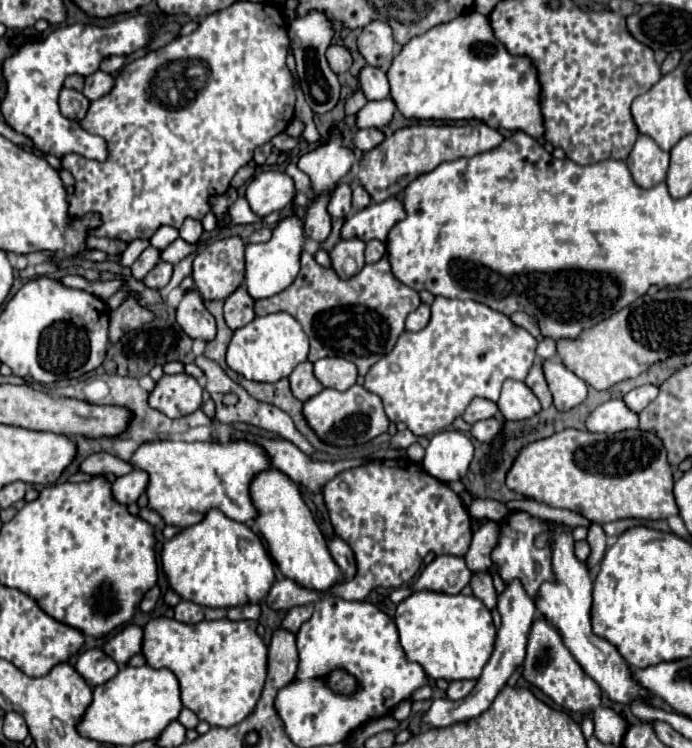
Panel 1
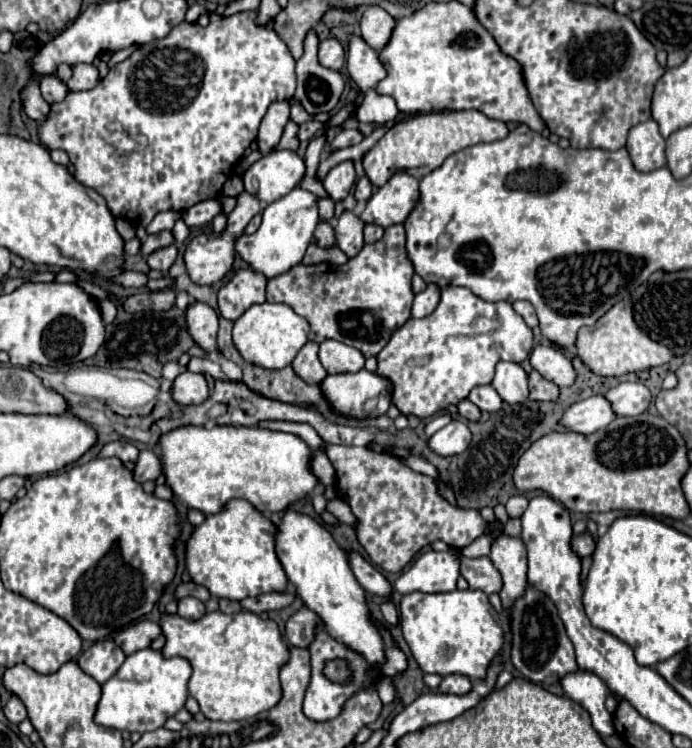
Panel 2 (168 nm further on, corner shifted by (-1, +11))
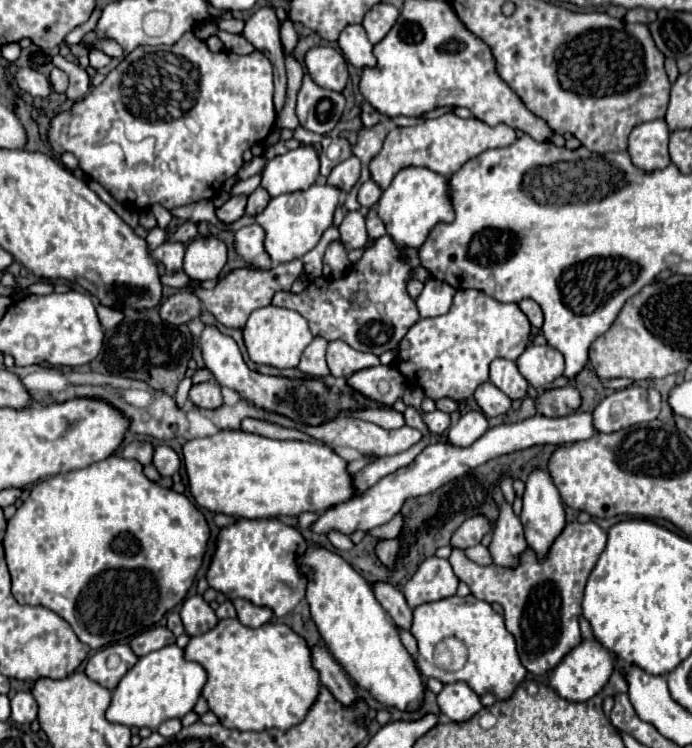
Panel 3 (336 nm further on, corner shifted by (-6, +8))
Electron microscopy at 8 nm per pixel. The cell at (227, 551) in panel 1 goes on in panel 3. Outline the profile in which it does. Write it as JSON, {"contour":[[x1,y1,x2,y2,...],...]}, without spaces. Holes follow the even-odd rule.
{"contour":[[238,518,234,524,222,528,216,538,216,552,206,572,208,586,220,590,228,600,244,598,256,606,268,606,280,618,304,598,306,580,300,576,296,564,300,546,304,552,306,540,302,534,276,518]]}

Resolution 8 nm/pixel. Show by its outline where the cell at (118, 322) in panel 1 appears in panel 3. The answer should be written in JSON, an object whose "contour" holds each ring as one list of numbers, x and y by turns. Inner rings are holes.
{"contour":[[180,290,178,294,174,294,162,302,160,316,162,316,162,320,166,320,170,324,186,324,192,318,200,316,200,310,202,310,202,302,194,294]]}

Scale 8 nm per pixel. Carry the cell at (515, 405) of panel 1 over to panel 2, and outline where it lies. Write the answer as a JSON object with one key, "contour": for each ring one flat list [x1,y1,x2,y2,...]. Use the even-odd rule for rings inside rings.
{"contour":[[499,361,491,385,497,389,505,403,521,403,529,397,527,373,519,363]]}

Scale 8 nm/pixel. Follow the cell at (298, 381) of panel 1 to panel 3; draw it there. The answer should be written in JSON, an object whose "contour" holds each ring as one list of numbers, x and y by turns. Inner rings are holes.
{"contour":[[314,338,312,344,302,352,302,360,300,360,298,368,304,374,308,374,312,378,324,378,330,374,326,358,324,358,326,356,326,344,328,342,322,338]]}

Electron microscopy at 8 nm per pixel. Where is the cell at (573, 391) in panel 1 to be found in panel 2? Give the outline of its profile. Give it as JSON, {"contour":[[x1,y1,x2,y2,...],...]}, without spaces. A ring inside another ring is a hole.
{"contour":[[537,345,529,355,529,363,535,371,539,371,547,381,553,381,559,387,569,387,575,381,575,369,569,359,565,359,559,351]]}

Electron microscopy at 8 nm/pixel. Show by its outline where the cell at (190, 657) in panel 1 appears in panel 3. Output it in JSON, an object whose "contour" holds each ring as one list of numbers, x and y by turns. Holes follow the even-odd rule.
{"contour":[[238,618,218,620,212,630,190,638,184,648,184,658,198,662,206,670,208,680,202,688,202,696,206,698,210,712,214,712,218,716,218,722,226,728,254,732,260,732,264,728,288,730,306,716,310,704,318,696,320,680,318,672,312,668,310,648,304,638,292,632,286,624,264,624,262,628,252,630,246,628]]}

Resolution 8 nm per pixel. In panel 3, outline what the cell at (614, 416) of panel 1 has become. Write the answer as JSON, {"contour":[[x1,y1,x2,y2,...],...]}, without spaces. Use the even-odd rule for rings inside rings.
{"contour":[[572,412,572,414,560,416,560,418,546,418,542,414,536,414,536,416,526,418,522,422,502,424,502,426,490,428,482,438,478,438,468,448,454,448,450,444,434,442,434,444,426,446,422,450,422,454,406,468,400,468,394,474,384,476,378,484,374,484,366,492,354,496,352,500,342,502,334,508,328,508,318,518,318,522,312,524,312,530,320,532,320,534,328,534,330,530,338,530,344,534,352,534,354,530,368,532,370,528,376,528,376,526,390,522,394,518,394,514,400,512,400,508,404,506,404,502,408,498,418,498,422,494,428,494,436,488,440,488,442,484,462,476,470,468,476,468,476,466,484,464,486,460,492,460,494,456,514,452,514,450,524,450,524,448,530,448,534,444,554,444,554,446,572,444,578,440,588,440,594,434,596,434,596,428,592,422,592,412]]}

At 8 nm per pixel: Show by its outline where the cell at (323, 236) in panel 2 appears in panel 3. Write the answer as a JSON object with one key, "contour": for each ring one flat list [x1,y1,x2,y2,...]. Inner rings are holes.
{"contour":[[330,242,324,254,324,276,330,276,330,278,344,276,346,268,350,268,346,248,342,246,342,242]]}

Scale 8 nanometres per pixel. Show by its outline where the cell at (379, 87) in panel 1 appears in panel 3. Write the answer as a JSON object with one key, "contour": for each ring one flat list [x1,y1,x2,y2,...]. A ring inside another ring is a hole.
{"contour":[[354,24,344,28,342,36,338,38,338,46,342,50,342,54,348,58,348,62,356,68,356,70,364,70,364,68,374,68,376,66,376,56,372,52,372,44,364,32,362,26]]}

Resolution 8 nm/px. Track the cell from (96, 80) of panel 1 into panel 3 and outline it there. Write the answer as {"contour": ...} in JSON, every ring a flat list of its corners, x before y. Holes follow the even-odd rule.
{"contour":[[60,54,54,56,52,62,70,76,70,86,68,86,68,90,66,90,68,100,72,100,72,102,74,102,74,100,82,100,82,98,88,94,88,90,90,90,90,76,88,76,88,72,86,72,80,64,68,62,68,60,66,60,64,56,60,56]]}

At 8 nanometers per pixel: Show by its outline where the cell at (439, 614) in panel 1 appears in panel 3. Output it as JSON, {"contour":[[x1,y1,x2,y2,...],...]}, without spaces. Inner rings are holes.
{"contour":[[450,596,416,606,410,632,418,642,416,664,426,678,438,678,442,684,466,682,478,696,498,692,498,698,506,700,526,676,526,668,518,660,514,636,506,630,504,618,488,602,474,596]]}

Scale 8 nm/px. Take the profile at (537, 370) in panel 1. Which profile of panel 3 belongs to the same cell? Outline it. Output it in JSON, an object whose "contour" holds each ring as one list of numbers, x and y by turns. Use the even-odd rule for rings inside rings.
{"contour":[[564,386,564,388,550,388,544,390,540,396,534,398,538,414,544,416,568,416,580,406,580,394,574,386]]}

